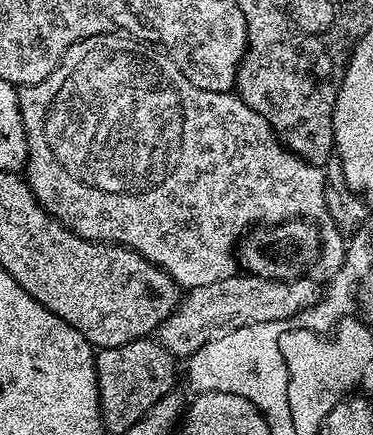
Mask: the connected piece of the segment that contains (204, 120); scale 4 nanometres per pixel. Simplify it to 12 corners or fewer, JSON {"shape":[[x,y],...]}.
{"shape":[[123,33],[19,91],[25,178],[190,289],[260,224],[348,240],[238,94]]}

